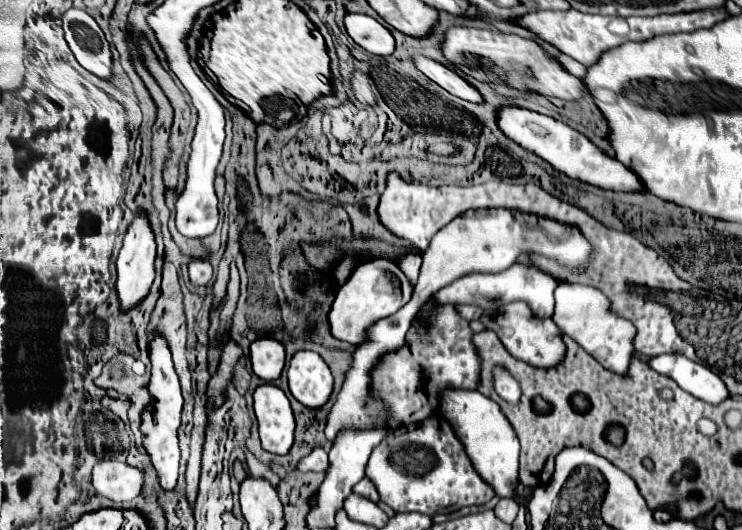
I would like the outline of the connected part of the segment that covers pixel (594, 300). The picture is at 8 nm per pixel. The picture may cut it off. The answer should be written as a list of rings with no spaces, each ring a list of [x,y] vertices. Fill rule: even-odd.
[[[559,283],[554,293],[555,308],[553,321],[559,329],[569,335],[579,347],[583,347],[593,359],[613,373],[627,373],[633,355],[633,337],[636,328],[631,321],[611,311],[611,301],[599,289],[583,283]]]

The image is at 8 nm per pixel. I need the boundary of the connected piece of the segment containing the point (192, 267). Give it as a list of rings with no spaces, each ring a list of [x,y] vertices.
[[[195,259],[189,263],[189,279],[197,287],[205,287],[213,279],[213,267],[207,259]]]

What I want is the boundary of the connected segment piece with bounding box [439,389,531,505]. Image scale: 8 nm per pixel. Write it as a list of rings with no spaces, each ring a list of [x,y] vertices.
[[[447,389],[447,393],[439,397],[439,411],[455,429],[459,441],[463,441],[465,451],[471,457],[471,463],[475,465],[479,477],[483,477],[483,481],[487,481],[487,485],[495,489],[495,495],[499,499],[511,499],[511,501],[523,499],[523,505],[529,505],[531,495],[521,497],[517,493],[519,439],[511,423],[505,419],[503,411],[499,409],[499,405],[475,389]]]

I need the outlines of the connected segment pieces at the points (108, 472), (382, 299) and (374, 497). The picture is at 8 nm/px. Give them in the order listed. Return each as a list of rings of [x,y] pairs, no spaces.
[[[107,457],[93,467],[93,487],[99,495],[127,503],[135,499],[143,485],[143,473],[127,463]]]
[[[375,259],[363,263],[357,267],[355,275],[339,287],[339,293],[335,295],[335,301],[329,311],[331,335],[339,341],[355,345],[355,341],[363,337],[363,329],[369,329],[369,325],[373,325],[383,317],[389,317],[391,313],[397,313],[403,305],[409,303],[409,299],[411,299],[411,285],[393,261]]]
[[[363,477],[363,479],[355,485],[355,493],[371,499],[373,503],[379,503],[379,501],[381,501],[381,499],[379,499],[379,493],[377,493],[377,489],[375,489],[375,485],[373,485],[373,481],[369,481],[367,477]]]

